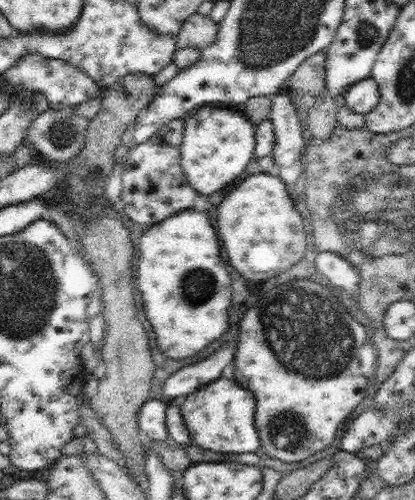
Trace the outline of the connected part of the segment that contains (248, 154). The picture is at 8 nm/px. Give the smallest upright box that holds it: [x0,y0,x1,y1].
[180,105,256,195]

